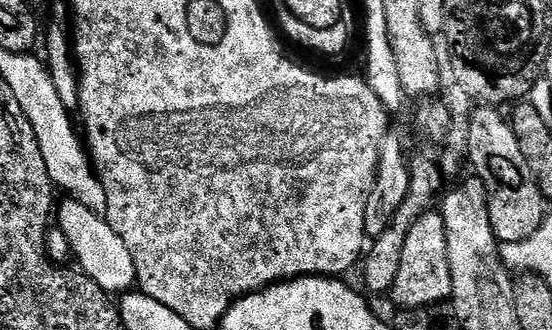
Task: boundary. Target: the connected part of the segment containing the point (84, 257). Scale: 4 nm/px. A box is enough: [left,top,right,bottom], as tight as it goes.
[56,197,137,293]

